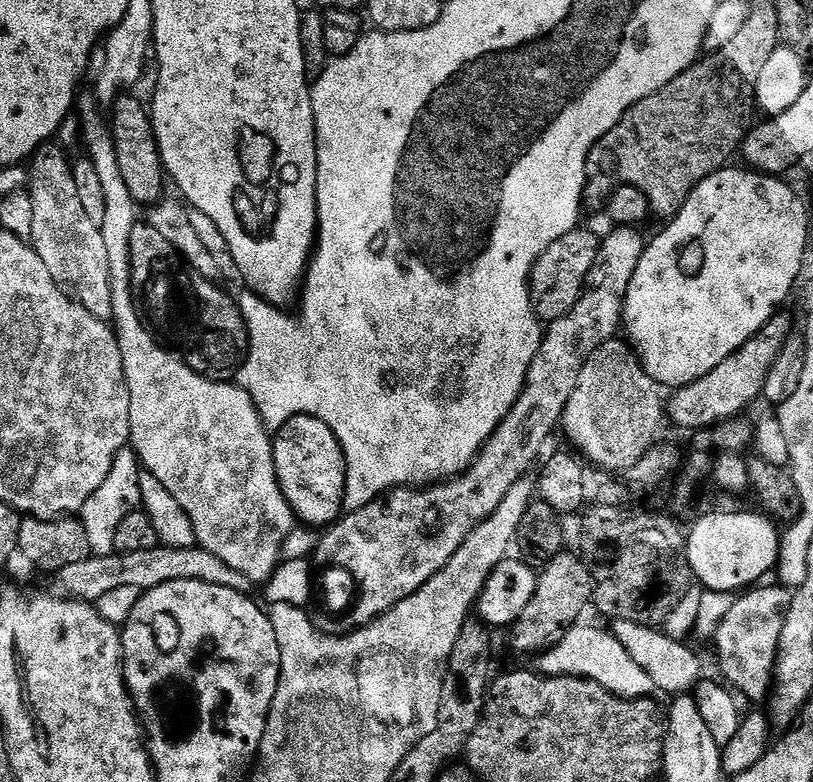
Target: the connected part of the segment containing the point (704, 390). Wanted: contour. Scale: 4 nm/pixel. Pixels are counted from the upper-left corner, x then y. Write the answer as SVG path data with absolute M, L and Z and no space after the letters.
M777 314L743 344L726 362L718 362L710 374L702 374L689 384L675 389L666 400L666 416L680 428L705 428L710 430L725 420L743 417L751 409L757 399L763 397L766 386L766 374L770 374L770 366L782 352L782 346L793 335L792 320L783 314Z

